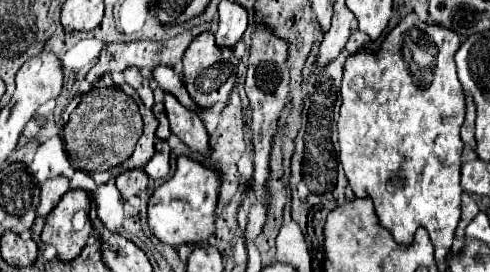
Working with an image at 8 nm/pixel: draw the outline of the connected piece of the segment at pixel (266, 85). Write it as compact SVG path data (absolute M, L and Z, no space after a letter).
M257 27L257 31L253 33L251 39L251 47L249 47L249 69L247 69L247 79L245 79L245 91L247 97L251 101L253 107L253 147L255 147L255 175L253 175L253 191L257 195L257 203L251 207L249 215L247 215L247 227L245 227L245 241L255 239L265 223L265 181L269 175L269 167L267 167L267 159L269 159L269 151L271 151L271 139L275 135L277 129L277 119L279 113L283 109L283 105L287 103L289 97L289 71L287 71L287 43L271 37L271 33L265 27Z

